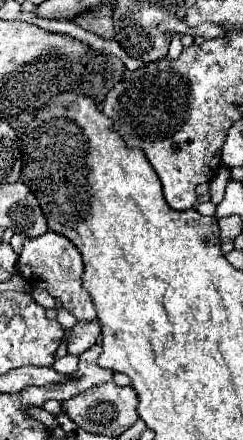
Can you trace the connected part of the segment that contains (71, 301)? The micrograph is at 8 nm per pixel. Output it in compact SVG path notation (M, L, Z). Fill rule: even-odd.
M46 231L40 237L30 237L24 241L24 249L18 257L18 273L30 283L46 289L52 297L60 299L62 305L78 319L78 321L92 321L96 319L96 309L92 305L90 295L82 287L82 257L76 245L58 235L54 231Z

